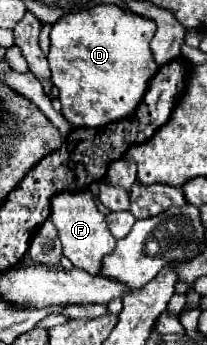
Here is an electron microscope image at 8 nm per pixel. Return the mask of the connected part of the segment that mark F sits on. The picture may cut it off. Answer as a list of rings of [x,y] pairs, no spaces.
[[[84,190],[84,192],[60,192],[52,198],[50,202],[52,214],[50,220],[58,228],[60,242],[64,246],[64,256],[80,270],[86,270],[90,274],[98,274],[104,254],[110,254],[116,248],[116,238],[110,234],[104,216],[98,212],[94,204],[94,196]]]

